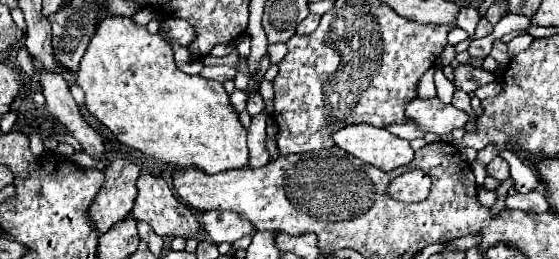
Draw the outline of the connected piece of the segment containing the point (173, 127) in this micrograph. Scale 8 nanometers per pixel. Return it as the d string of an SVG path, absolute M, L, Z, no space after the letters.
M107 17L101 21L79 63L77 85L85 93L87 111L127 147L179 167L195 165L209 175L247 167L247 131L237 121L237 113L223 85L179 71L173 61L171 45L159 35L151 35L147 27L135 25L129 17Z

